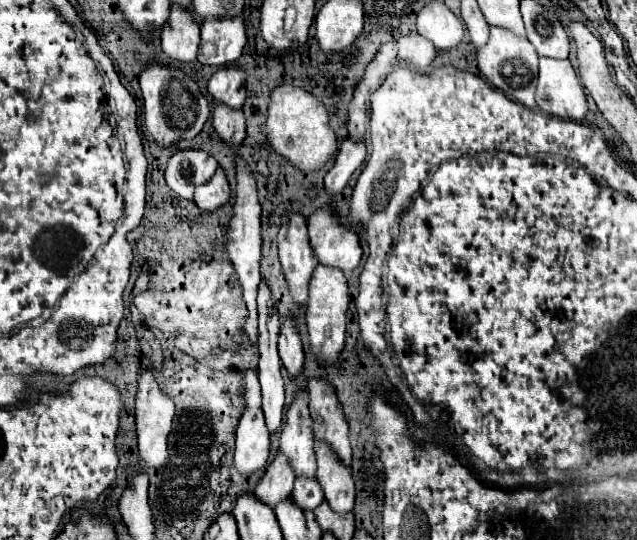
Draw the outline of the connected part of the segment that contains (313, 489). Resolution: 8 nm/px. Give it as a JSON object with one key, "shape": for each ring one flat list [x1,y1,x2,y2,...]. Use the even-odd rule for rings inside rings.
{"shape":[[297,477,293,487,293,501,303,509,315,509,323,501,323,489,315,477]]}

